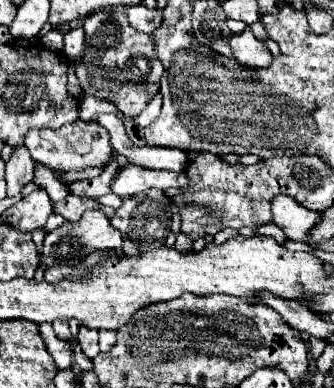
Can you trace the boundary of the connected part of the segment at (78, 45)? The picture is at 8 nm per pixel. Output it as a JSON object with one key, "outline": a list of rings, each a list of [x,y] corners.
{"outline":[[[83,28],[69,30],[65,34],[65,50],[63,50],[63,54],[67,58],[81,58],[83,52],[85,52],[85,32],[83,32]]]}

